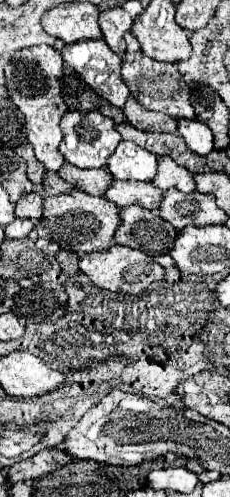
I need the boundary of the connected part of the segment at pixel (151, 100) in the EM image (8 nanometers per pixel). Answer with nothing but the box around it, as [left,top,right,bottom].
[122,33,196,119]

